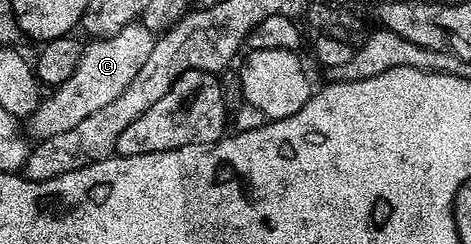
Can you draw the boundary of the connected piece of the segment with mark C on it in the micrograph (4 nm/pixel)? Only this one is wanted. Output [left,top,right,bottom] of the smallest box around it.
[28,21,155,140]

